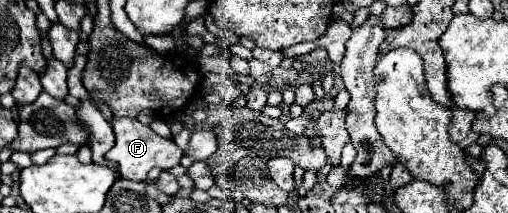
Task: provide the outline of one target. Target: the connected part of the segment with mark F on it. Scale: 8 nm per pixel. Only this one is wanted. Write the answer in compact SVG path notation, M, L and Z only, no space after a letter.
M113 119L113 131L115 131L115 147L107 153L109 161L119 163L119 173L123 179L133 179L133 181L145 181L149 169L159 167L159 169L171 169L175 165L179 165L183 151L175 145L175 141L171 139L163 139L159 137L151 127L141 125L137 119Z

